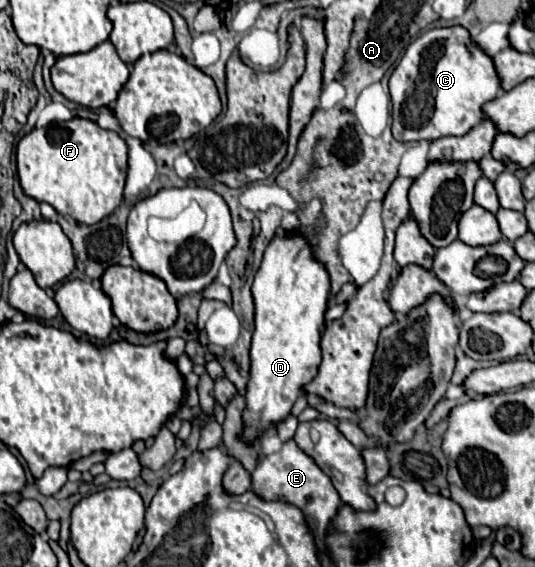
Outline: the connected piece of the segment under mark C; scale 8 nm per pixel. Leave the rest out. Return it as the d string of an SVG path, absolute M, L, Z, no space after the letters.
M461 26L431 28L415 38L389 78L393 138L399 142L463 136L483 120L481 106L501 88L493 60L471 42Z

